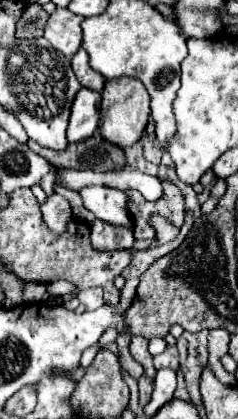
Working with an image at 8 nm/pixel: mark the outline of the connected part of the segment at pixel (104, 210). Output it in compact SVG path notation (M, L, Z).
M86 186L80 190L80 196L84 200L84 208L94 212L98 220L112 226L132 226L124 192L104 186Z

